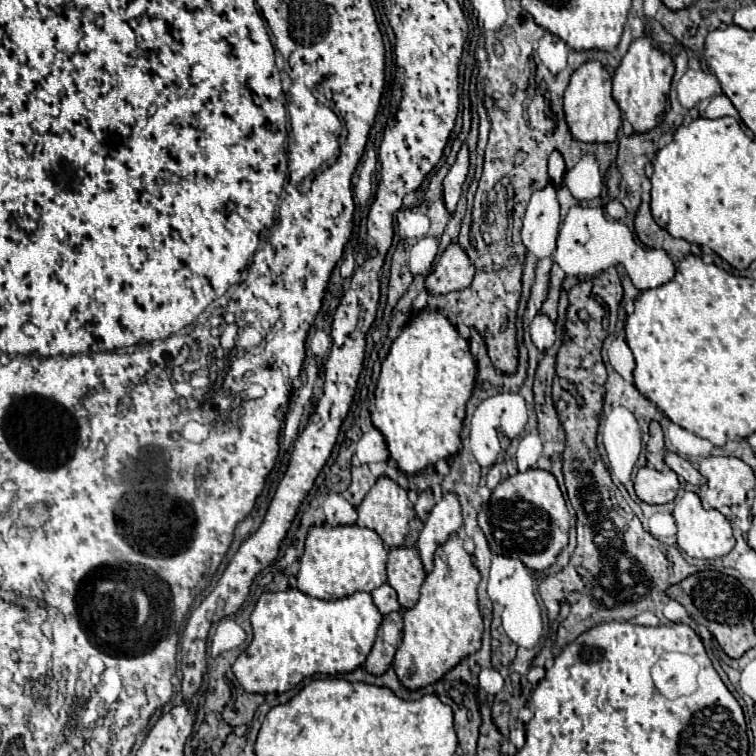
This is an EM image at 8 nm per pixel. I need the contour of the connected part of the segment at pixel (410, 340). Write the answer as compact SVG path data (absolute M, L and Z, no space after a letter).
M424 311L414 315L392 343L388 357L382 363L382 373L376 387L376 405L372 413L374 427L384 435L390 459L396 461L404 475L418 475L438 461L448 461L462 451L460 431L466 415L466 401L472 395L476 365L470 355L468 341L464 341L450 321L438 311Z

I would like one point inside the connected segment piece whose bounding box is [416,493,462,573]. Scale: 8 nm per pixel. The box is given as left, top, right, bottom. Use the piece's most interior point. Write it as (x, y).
(445, 519)

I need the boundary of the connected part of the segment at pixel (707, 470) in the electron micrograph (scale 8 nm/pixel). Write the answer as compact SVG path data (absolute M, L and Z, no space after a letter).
M706 457L700 461L698 471L708 481L704 507L710 509L740 505L754 487L754 471L738 457Z

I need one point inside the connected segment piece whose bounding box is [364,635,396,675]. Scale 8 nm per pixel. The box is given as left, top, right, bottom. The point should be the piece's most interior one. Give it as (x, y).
(381, 657)

